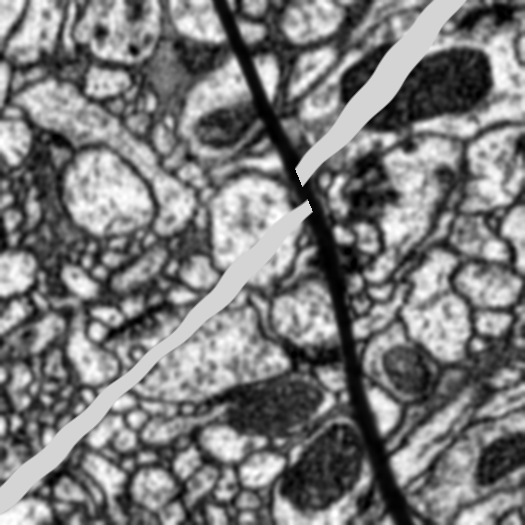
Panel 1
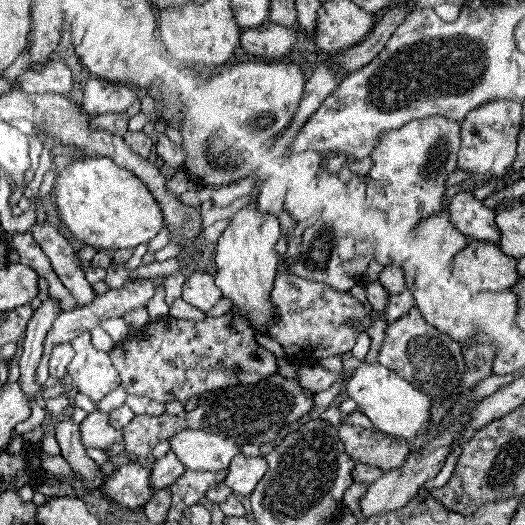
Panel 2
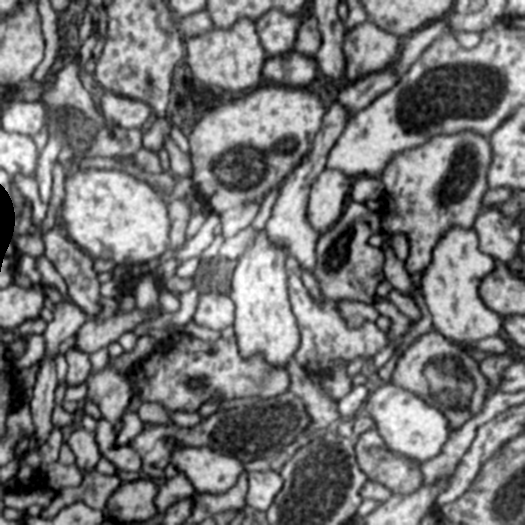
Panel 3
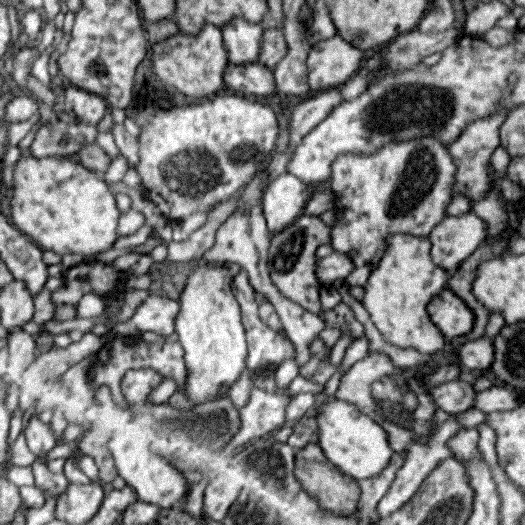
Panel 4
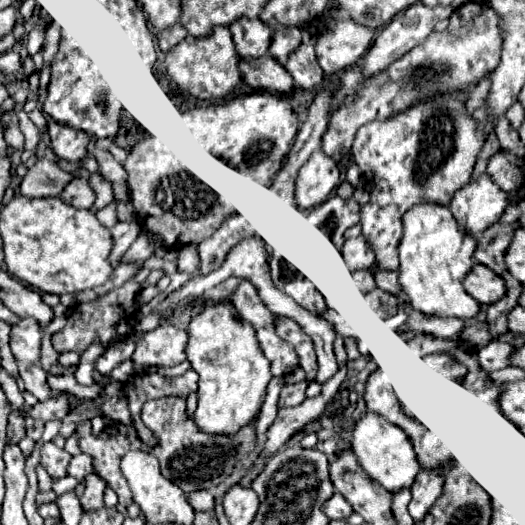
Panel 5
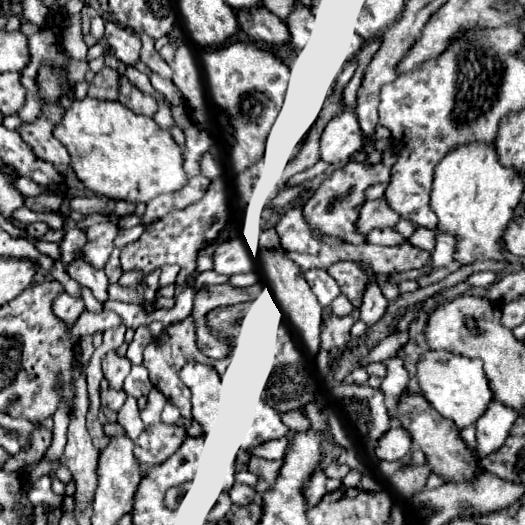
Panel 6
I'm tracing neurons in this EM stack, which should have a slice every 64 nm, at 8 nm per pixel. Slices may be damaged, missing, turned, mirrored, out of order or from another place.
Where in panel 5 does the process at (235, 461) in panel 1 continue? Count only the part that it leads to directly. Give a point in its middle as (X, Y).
(159, 501)

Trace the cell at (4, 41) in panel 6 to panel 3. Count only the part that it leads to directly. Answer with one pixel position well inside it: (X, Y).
(30, 118)

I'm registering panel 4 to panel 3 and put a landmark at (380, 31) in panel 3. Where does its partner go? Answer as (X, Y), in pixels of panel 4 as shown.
(343, 43)

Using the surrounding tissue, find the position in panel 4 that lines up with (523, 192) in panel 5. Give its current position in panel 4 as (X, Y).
(506, 224)

